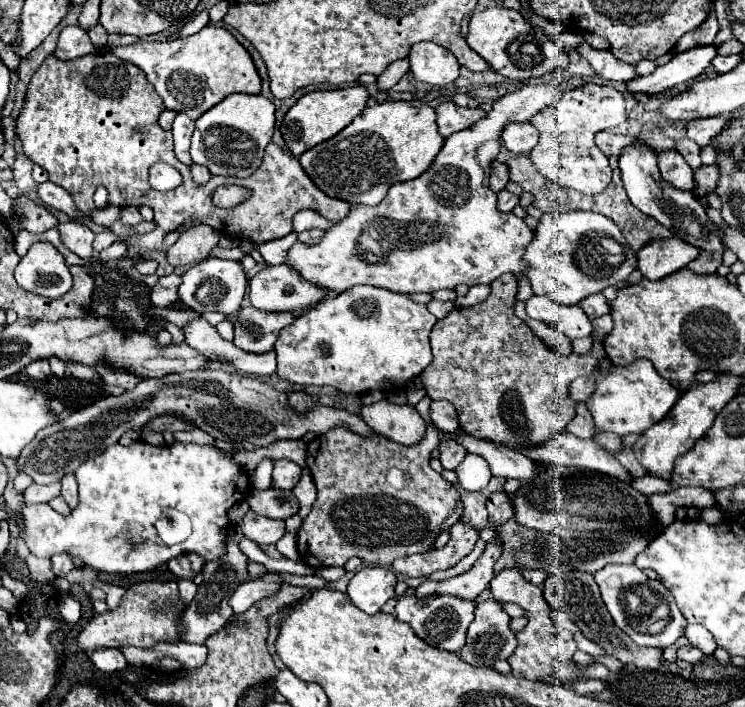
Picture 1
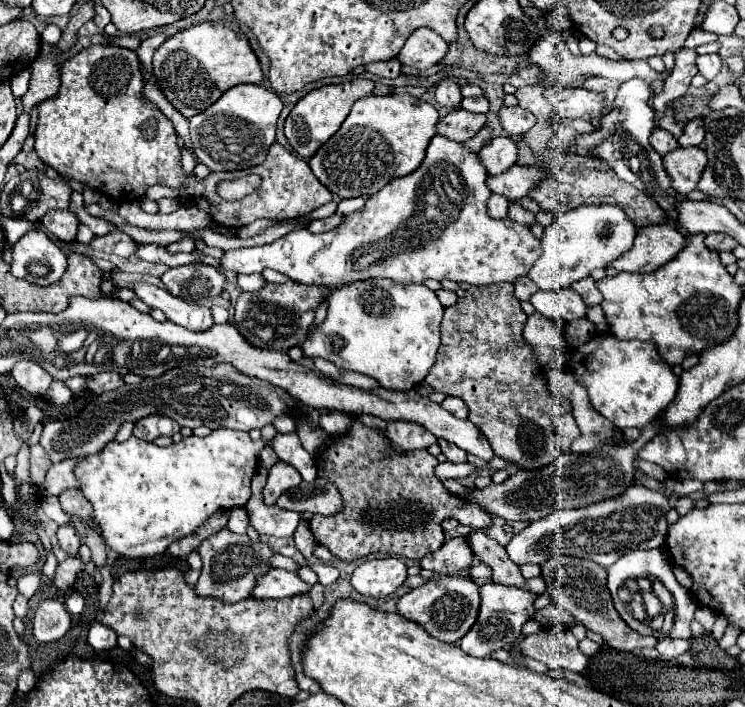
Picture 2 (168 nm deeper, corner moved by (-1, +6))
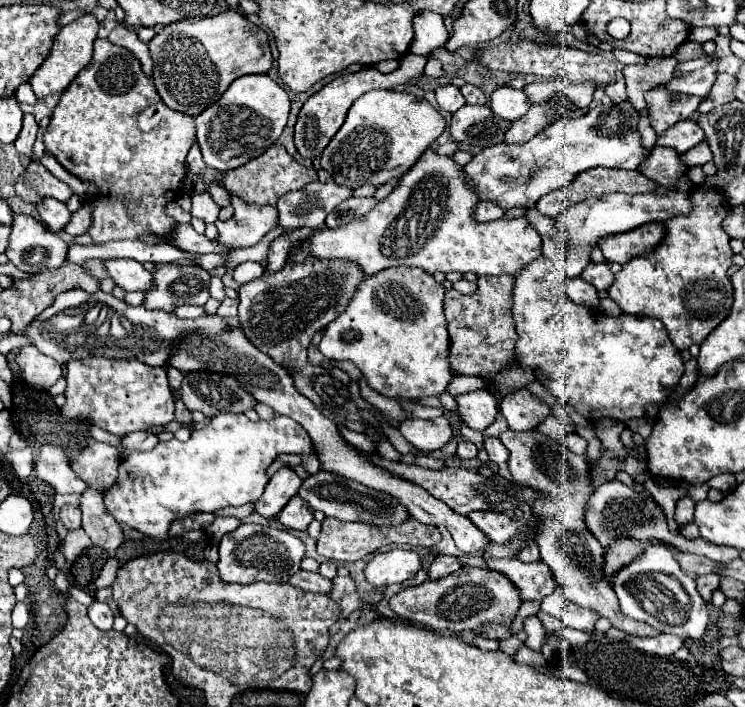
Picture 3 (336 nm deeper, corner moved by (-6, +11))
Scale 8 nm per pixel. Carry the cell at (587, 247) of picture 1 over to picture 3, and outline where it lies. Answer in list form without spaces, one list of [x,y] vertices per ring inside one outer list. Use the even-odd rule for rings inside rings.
[[[614,193],[614,195],[604,195],[598,199],[588,199],[584,203],[578,203],[570,209],[566,209],[558,219],[556,225],[558,229],[564,231],[564,239],[568,243],[566,247],[566,259],[556,261],[558,269],[564,271],[566,277],[576,277],[584,271],[584,267],[590,263],[590,245],[598,243],[600,237],[616,235],[616,233],[626,233],[630,229],[636,229],[648,221],[666,221],[676,215],[684,215],[692,209],[688,195],[686,193],[666,193],[666,195],[624,195],[624,193]]]

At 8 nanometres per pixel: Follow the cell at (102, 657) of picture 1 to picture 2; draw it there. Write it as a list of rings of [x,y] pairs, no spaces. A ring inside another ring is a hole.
[[[93,622],[89,628],[89,644],[97,652],[109,652],[117,648],[117,634],[115,630],[103,626],[101,622]]]

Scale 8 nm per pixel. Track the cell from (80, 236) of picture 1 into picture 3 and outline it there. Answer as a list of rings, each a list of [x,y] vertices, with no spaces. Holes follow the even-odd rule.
[[[44,199],[40,203],[36,203],[36,211],[40,215],[40,219],[48,225],[50,231],[54,233],[60,233],[66,223],[70,221],[70,211],[68,207],[62,203],[62,201],[56,201],[56,199]]]

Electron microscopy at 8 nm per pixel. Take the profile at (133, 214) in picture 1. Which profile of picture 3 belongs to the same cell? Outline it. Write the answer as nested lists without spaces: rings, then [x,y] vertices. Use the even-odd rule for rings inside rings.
[[[170,203],[168,207],[166,207],[166,213],[170,215],[170,217],[174,217],[178,223],[190,223],[192,221],[192,215],[190,213],[186,213],[178,203]]]

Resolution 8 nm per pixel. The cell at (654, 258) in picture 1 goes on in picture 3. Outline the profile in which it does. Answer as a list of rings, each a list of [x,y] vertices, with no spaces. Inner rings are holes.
[[[646,223],[640,229],[634,229],[630,233],[618,233],[612,237],[604,237],[604,241],[598,241],[598,247],[604,253],[604,259],[608,263],[616,261],[620,265],[628,263],[636,255],[654,249],[664,237],[664,225],[662,223]]]

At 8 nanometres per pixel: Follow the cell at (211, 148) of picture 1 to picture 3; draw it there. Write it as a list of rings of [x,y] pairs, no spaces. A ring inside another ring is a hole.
[[[266,73],[244,75],[236,79],[214,105],[210,105],[196,117],[198,145],[202,149],[206,165],[220,171],[230,171],[260,157],[260,153],[270,149],[280,137],[288,113],[288,93]]]

